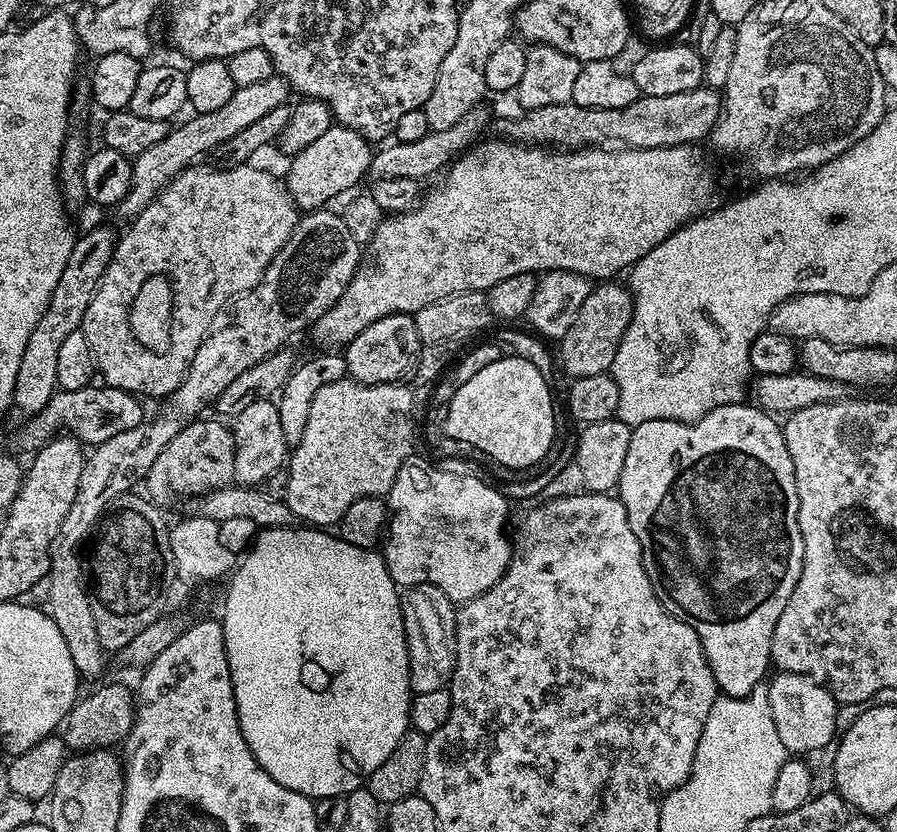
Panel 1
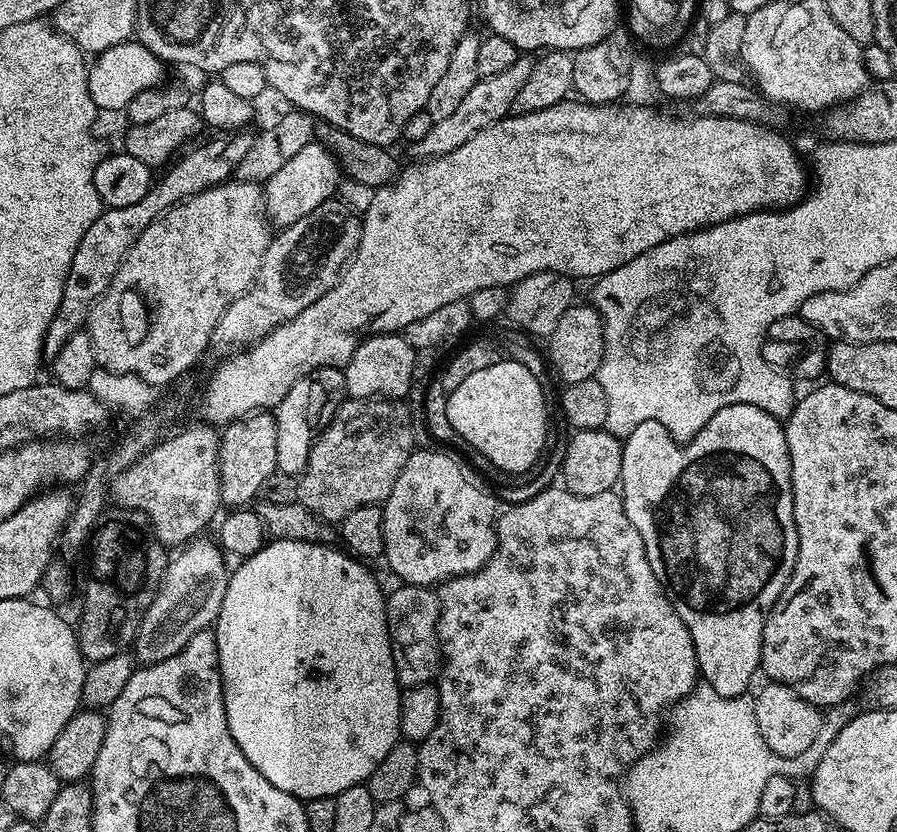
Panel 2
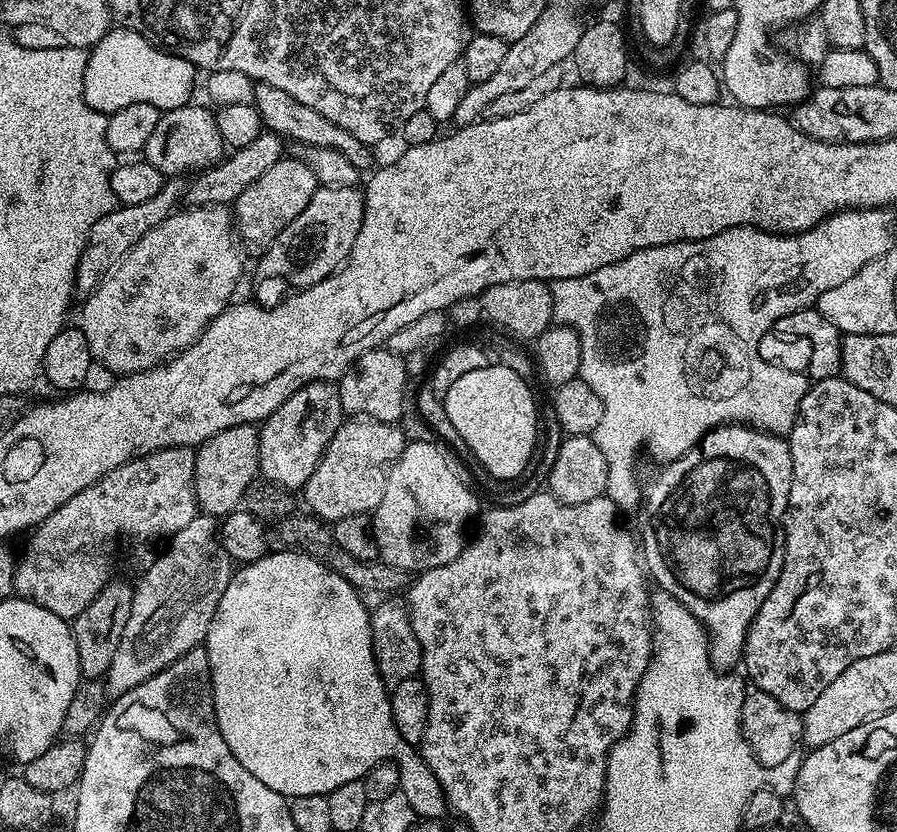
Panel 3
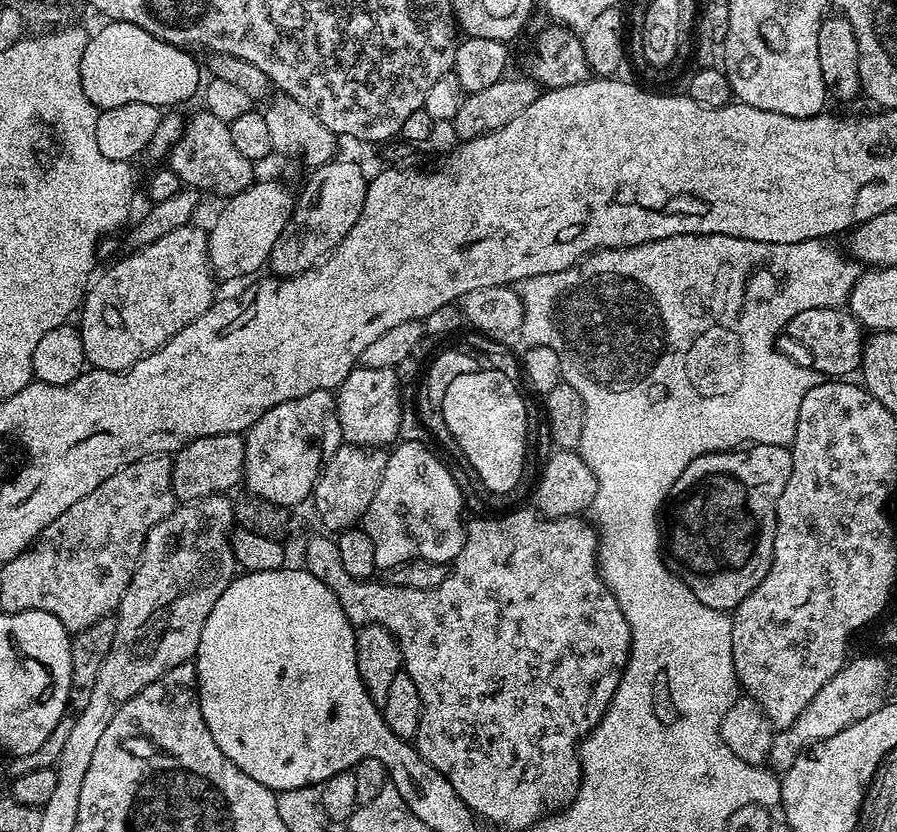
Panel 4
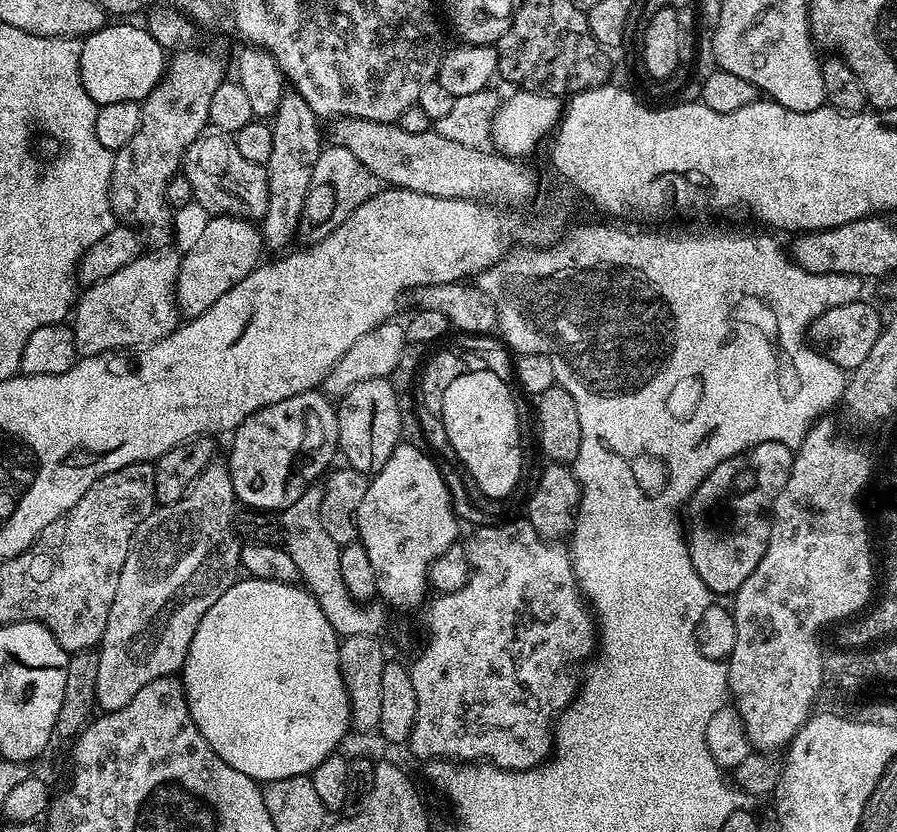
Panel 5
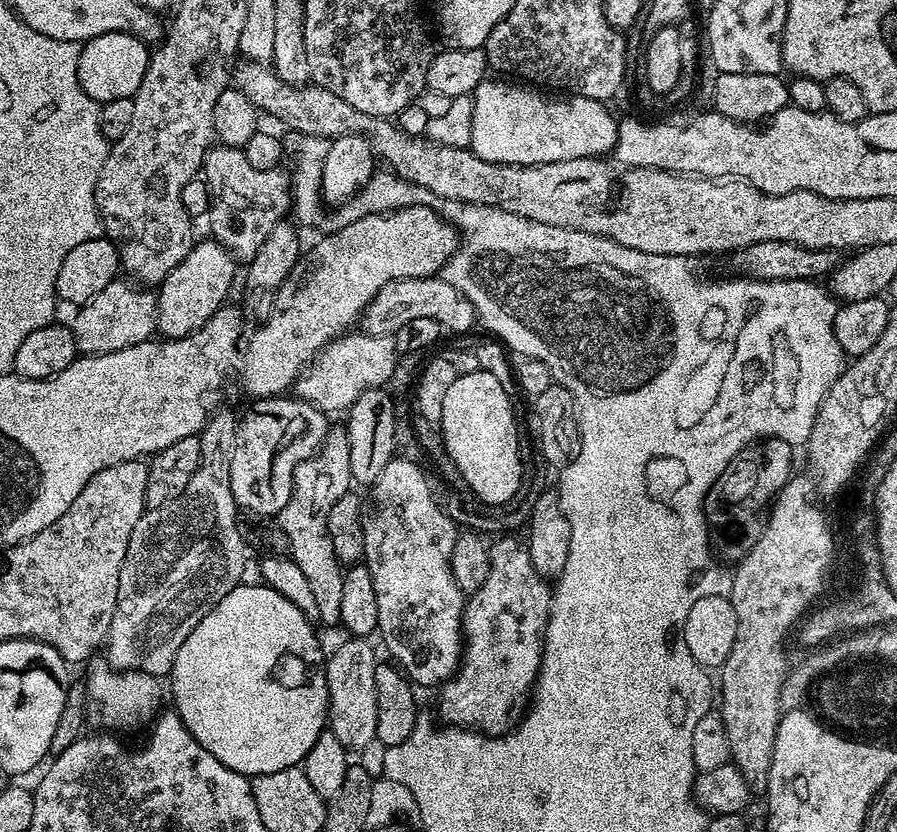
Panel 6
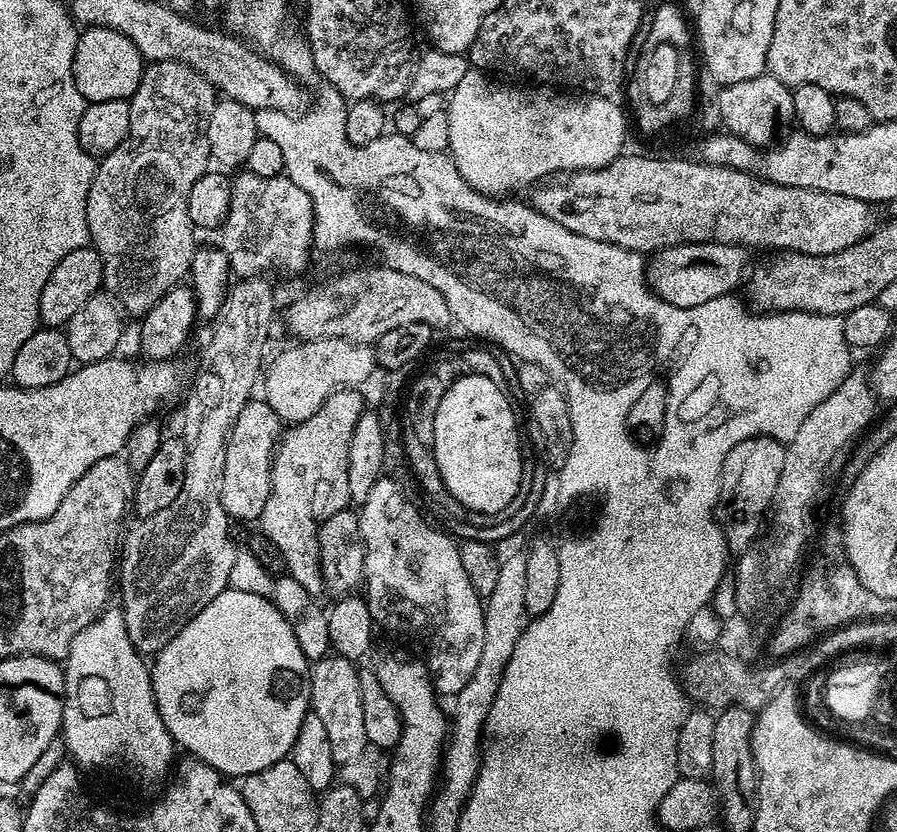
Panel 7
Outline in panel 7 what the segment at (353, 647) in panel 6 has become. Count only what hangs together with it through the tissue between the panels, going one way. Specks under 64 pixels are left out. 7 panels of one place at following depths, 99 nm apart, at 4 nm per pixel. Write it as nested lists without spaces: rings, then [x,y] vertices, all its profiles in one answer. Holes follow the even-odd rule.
[[[329,654],[315,661],[308,673],[308,699],[310,711],[318,718],[330,738],[330,754],[334,754],[337,766],[358,758],[369,744],[362,714],[362,690],[358,686],[358,668],[344,656]]]

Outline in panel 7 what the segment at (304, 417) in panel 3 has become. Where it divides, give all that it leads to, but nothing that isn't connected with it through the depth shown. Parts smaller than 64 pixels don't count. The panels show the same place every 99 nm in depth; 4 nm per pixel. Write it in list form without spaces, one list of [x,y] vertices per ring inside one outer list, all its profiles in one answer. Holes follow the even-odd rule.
[[[253,398],[242,406],[242,414],[238,414],[228,436],[226,466],[220,483],[220,501],[233,521],[259,521],[266,498],[272,496],[272,455],[281,435],[282,421],[265,399]]]

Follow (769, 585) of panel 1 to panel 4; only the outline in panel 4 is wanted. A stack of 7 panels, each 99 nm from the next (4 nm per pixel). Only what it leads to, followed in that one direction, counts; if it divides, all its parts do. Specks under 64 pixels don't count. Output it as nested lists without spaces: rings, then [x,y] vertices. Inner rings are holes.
[[[754,444],[730,452],[711,452],[705,456],[699,456],[698,458],[694,458],[694,462],[690,462],[690,466],[686,466],[686,470],[682,470],[678,482],[674,482],[674,486],[668,495],[666,511],[662,516],[662,524],[666,529],[667,559],[674,565],[675,571],[678,573],[680,579],[687,584],[690,591],[692,591],[694,598],[698,598],[698,602],[702,602],[706,606],[710,606],[719,612],[734,610],[750,593],[752,593],[754,586],[758,586],[758,582],[762,582],[762,578],[766,578],[766,574],[770,570],[772,555],[774,554],[776,507],[778,506],[778,498],[782,498],[782,490],[786,490],[786,482],[790,482],[791,469],[792,454],[787,447]]]

